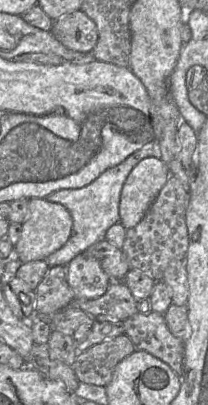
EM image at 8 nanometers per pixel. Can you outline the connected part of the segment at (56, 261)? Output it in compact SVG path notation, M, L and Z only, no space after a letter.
M154 141L145 144L141 149L133 152L118 165L105 170L90 184L75 189L61 189L47 197L48 201L64 205L72 217L72 231L66 243L47 256L44 261L51 266L65 266L78 254L84 253L92 244L105 239L110 226L118 223L119 201L123 184L133 167L146 157L160 158L160 147Z

